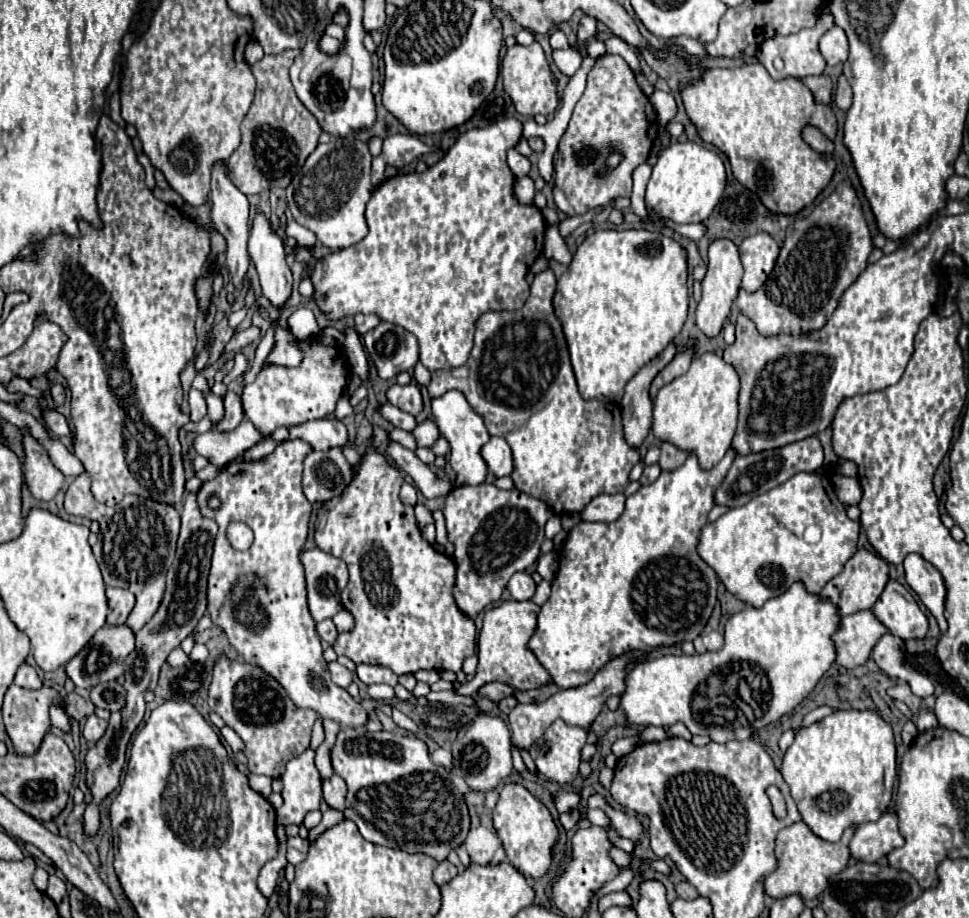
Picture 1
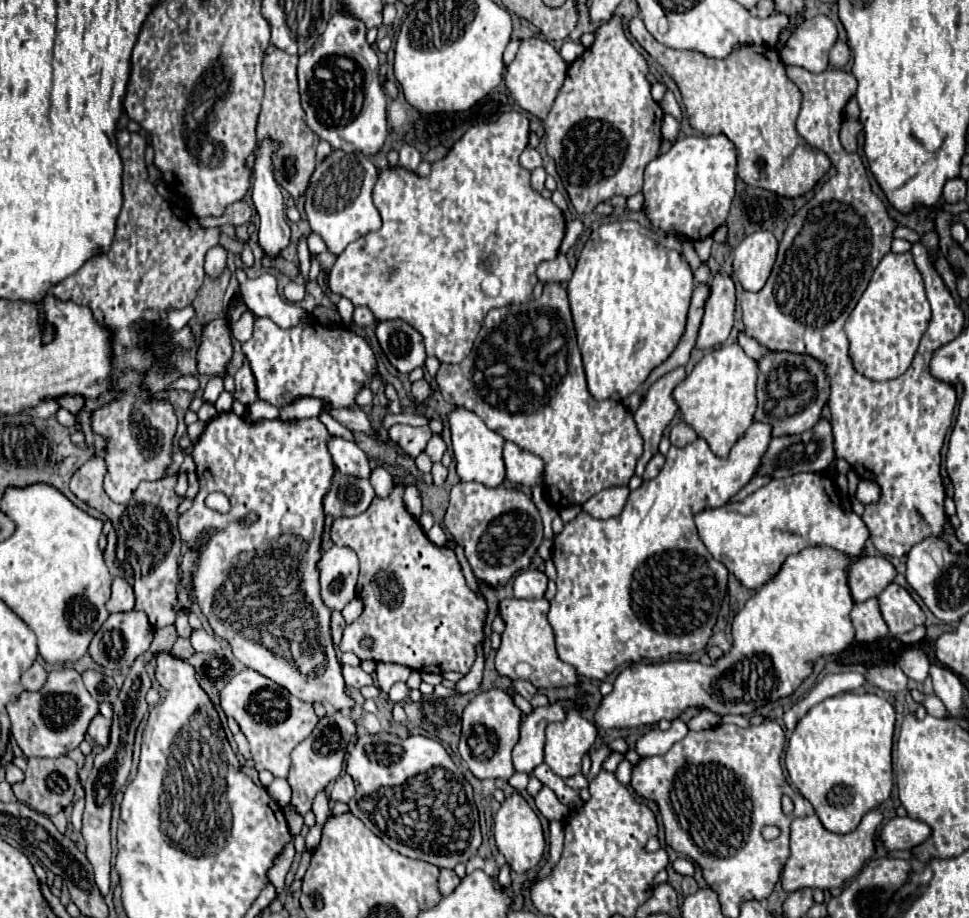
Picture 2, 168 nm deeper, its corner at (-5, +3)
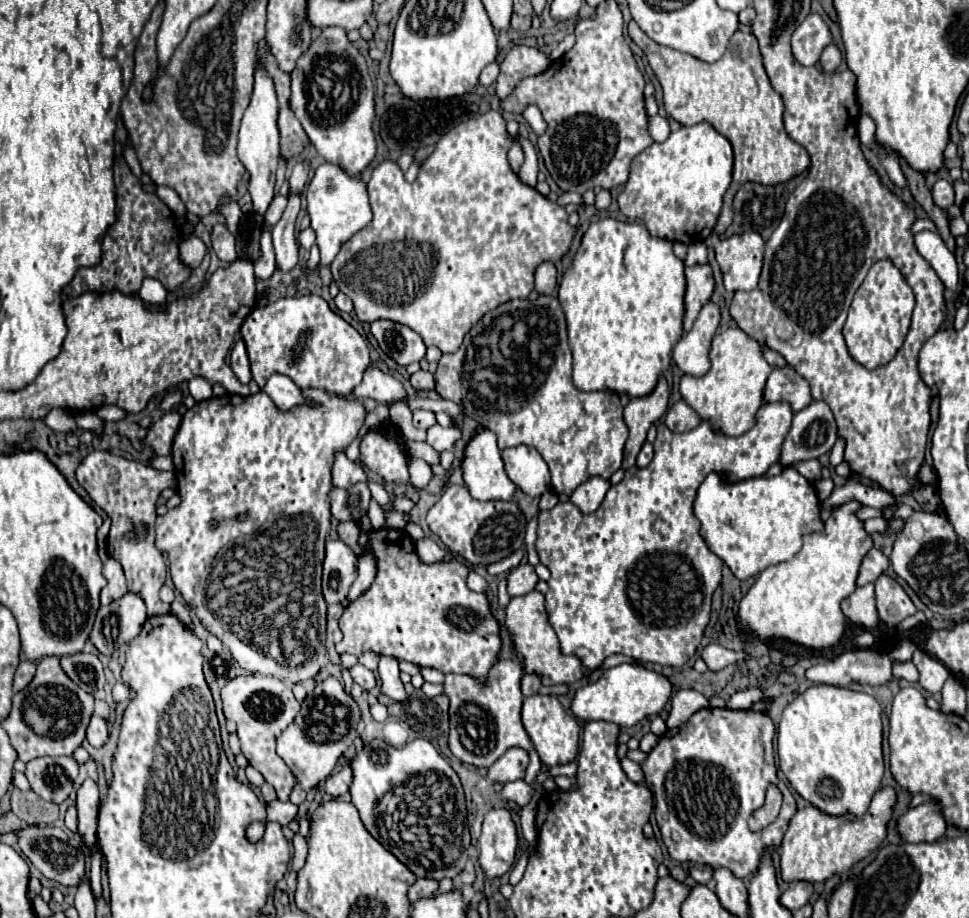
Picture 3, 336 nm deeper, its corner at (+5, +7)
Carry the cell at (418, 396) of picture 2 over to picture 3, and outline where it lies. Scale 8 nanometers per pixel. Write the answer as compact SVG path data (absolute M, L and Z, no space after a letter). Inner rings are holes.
M420 370L416 374L410 376L410 382L414 386L414 390L434 390L436 388L436 380L434 374L428 370Z

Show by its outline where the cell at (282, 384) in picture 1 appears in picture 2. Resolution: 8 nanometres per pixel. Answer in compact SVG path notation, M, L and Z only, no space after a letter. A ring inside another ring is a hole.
M256 318L254 334L242 344L256 378L258 398L282 408L294 396L318 396L330 408L350 408L360 388L368 386L376 374L376 358L362 336L344 326L298 324L280 328L270 318Z

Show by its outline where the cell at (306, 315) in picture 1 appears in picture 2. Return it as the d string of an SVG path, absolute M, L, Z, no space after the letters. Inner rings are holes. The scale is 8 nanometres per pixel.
M236 270L236 278L248 310L252 310L256 316L266 316L280 328L290 328L302 320L310 320L308 310L298 304L284 302L278 296L277 281L270 273L264 273L257 279L248 279L245 272Z

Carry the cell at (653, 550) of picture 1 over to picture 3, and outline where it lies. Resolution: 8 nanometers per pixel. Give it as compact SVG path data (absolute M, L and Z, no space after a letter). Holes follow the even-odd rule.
M772 402L760 408L756 426L742 436L726 436L710 420L682 434L658 424L652 462L646 468L628 468L594 514L582 514L572 502L558 502L554 508L538 512L536 552L552 574L548 580L550 590L546 592L546 612L564 654L576 654L590 670L600 668L604 658L612 654L626 654L672 668L690 660L710 620L710 600L720 586L722 568L722 560L700 536L700 520L692 512L696 490L710 472L724 472L730 482L766 474L780 460L792 418L794 412L788 402Z

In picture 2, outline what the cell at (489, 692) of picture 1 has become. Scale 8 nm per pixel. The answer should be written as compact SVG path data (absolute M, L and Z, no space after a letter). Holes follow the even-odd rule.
M512 680L512 688L514 688L518 694L522 694L526 700L530 700L530 698L536 694L536 688L534 688L530 682L526 682L526 680Z

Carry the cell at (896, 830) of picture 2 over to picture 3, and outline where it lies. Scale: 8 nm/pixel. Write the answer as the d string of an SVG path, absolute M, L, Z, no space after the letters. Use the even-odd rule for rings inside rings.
M936 802L910 808L898 820L898 832L906 842L936 842L946 834L946 828L942 806Z

